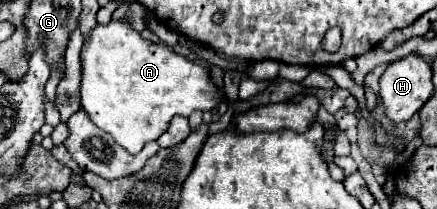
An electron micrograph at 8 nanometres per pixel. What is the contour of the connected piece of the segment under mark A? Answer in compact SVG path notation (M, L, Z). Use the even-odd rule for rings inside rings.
M112 20L110 24L96 26L92 30L90 40L82 48L82 66L82 108L98 128L108 132L130 154L138 154L146 142L158 140L160 134L168 130L174 116L188 118L194 110L208 112L216 108L224 96L212 82L208 68L178 54L174 48L142 40L142 36L132 30L126 20Z

